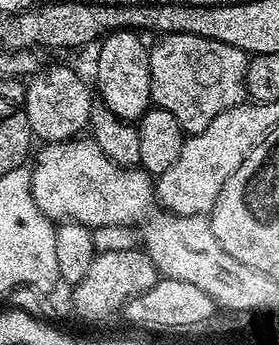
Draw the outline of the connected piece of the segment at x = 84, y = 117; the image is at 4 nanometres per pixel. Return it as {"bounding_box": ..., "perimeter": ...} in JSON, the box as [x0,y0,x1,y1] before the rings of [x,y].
{"bounding_box":[23,66,93,144],"perimeter":[[[53,66],[45,74],[41,73],[36,73],[28,81],[23,107],[34,137],[45,144],[78,137],[88,127],[90,120],[93,103],[90,85],[88,88],[84,80],[67,66]]]}

